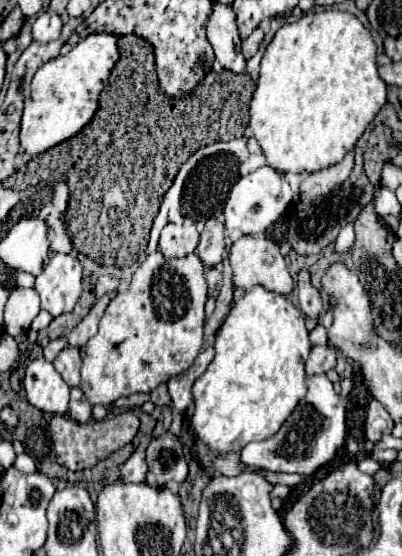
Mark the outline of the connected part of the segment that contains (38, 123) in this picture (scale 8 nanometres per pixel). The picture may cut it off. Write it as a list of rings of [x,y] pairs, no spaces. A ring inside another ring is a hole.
[[[91,33],[81,39],[67,55],[59,55],[37,69],[31,83],[31,97],[21,119],[21,147],[31,157],[75,137],[97,113],[99,95],[107,85],[109,73],[119,61],[117,37],[111,33]]]

